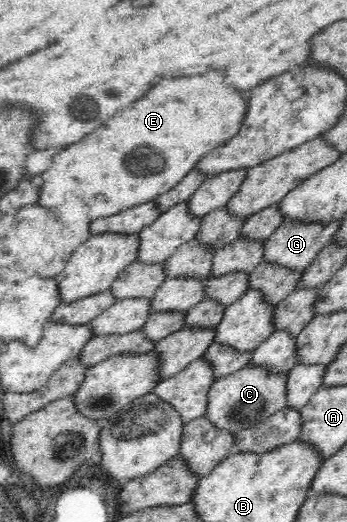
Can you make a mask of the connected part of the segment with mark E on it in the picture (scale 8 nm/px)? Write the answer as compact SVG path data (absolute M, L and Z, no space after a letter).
M210 72L200 76L182 76L182 78L166 78L166 82L158 82L138 102L132 102L126 110L120 110L110 122L82 138L82 144L70 144L64 152L56 154L52 166L40 174L42 192L38 194L37 204L43 207L58 206L66 198L66 192L76 194L90 206L90 220L104 218L118 211L156 200L157 196L172 190L198 162L206 157L214 148L222 145L238 134L242 122L245 121L249 103L244 94L228 84L224 84L226 72Z

